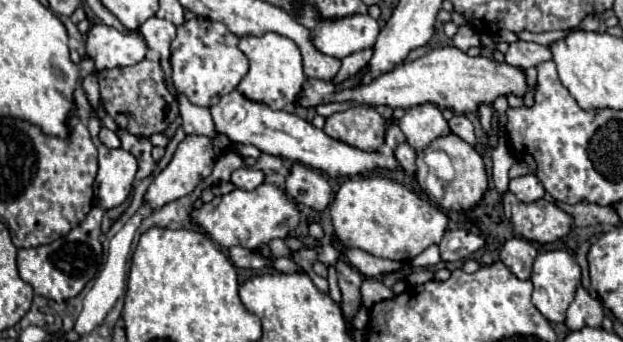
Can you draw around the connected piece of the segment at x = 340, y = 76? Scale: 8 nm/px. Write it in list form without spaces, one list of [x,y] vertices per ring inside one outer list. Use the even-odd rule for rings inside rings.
[[[362,50],[362,52],[358,52],[358,54],[350,54],[350,56],[346,56],[346,58],[342,60],[342,68],[340,68],[340,72],[332,78],[334,86],[338,86],[338,82],[344,82],[346,78],[354,76],[362,66],[368,64],[370,58],[372,58],[372,50]]]

